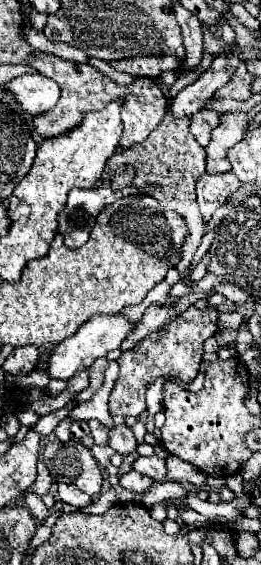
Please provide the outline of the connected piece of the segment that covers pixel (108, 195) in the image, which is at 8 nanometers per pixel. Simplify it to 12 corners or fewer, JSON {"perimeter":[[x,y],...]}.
{"perimeter":[[128,185],[72,189],[58,215],[64,245],[80,247],[88,241],[98,213],[116,195],[138,195]]}

